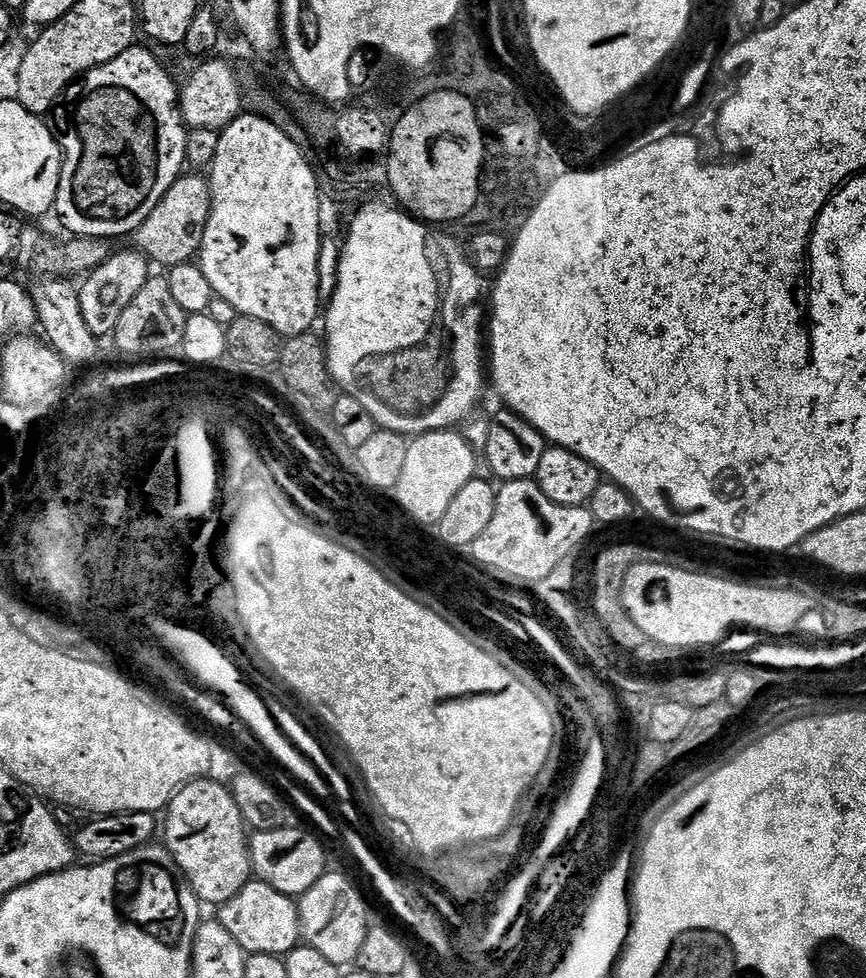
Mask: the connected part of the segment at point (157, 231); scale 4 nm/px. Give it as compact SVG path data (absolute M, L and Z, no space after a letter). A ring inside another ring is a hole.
M181 175L179 180L166 190L162 202L150 210L150 218L142 222L136 231L131 233L135 251L147 256L153 265L165 264L165 269L171 270L179 264L186 264L197 259L202 242L202 234L206 230L206 222L210 218L212 209L212 189L202 175Z

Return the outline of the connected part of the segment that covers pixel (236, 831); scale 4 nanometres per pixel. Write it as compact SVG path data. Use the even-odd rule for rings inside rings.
M212 779L194 780L173 796L166 809L168 817L162 820L162 840L164 836L163 843L168 853L176 859L176 867L180 869L196 897L205 905L219 906L230 902L234 894L245 888L249 880L253 879L254 873L252 855L248 849L250 832L238 810L238 802L234 802L231 791L225 785L223 788L218 781Z

